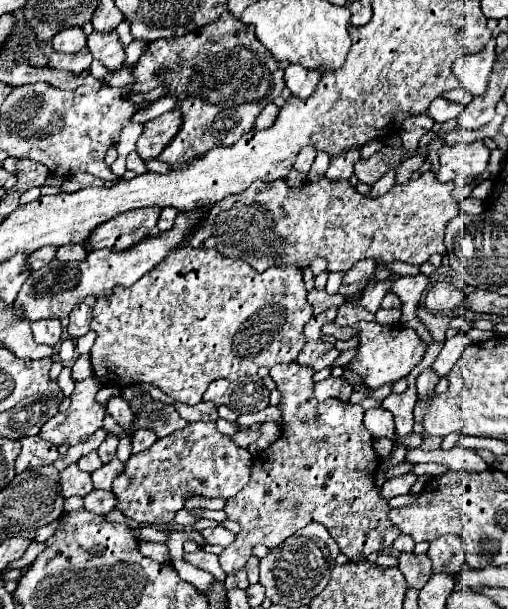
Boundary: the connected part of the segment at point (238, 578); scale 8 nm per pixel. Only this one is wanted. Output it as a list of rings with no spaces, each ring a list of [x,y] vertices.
[[[240,569],[232,575],[226,577],[226,589],[232,589],[232,587],[248,587],[248,579],[246,579],[246,569]]]

